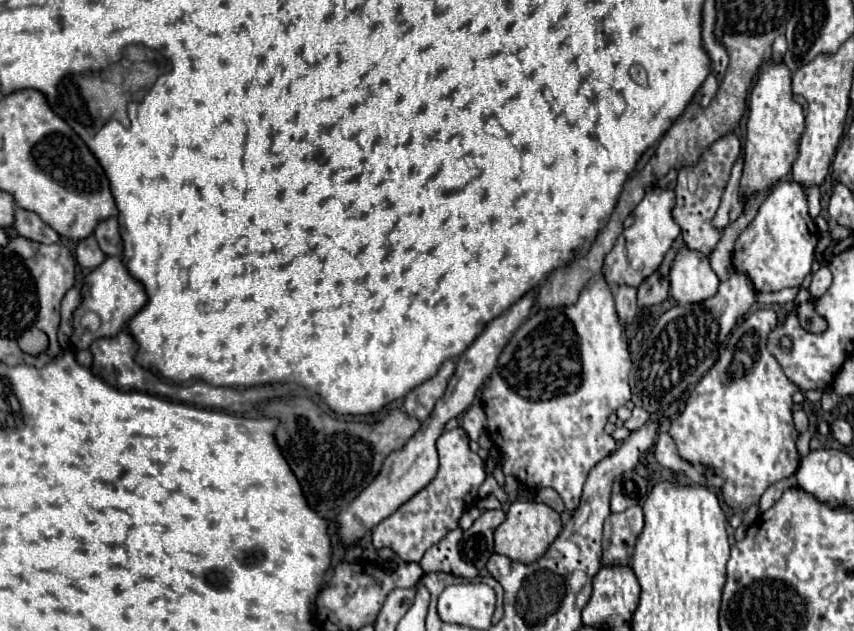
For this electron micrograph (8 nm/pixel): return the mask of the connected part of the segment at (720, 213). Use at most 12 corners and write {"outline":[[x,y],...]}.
{"outline":[[743,158],[731,170],[713,226],[723,232],[743,212],[739,178]]}

